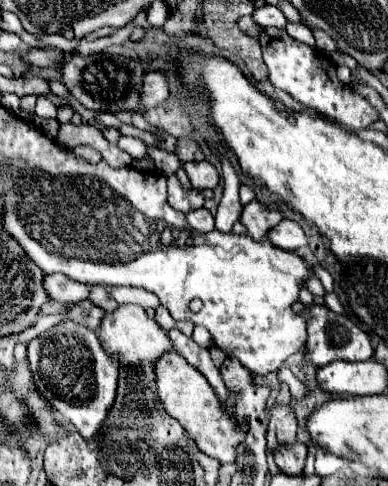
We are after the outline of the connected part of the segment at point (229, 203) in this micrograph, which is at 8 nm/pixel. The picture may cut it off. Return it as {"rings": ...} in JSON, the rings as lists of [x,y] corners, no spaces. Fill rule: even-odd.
{"rings":[[[219,155],[219,160],[222,163],[223,188],[225,188],[225,192],[223,192],[221,204],[219,204],[217,214],[215,214],[215,226],[221,232],[231,232],[231,228],[237,222],[239,212],[243,208],[241,202],[239,202],[239,178],[237,178],[233,166],[224,155]]]}

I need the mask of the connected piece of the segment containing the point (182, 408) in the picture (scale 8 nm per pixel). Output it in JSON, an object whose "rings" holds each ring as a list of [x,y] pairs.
{"rings":[[[175,350],[165,352],[155,362],[155,382],[157,382],[157,396],[165,408],[165,412],[175,418],[185,432],[191,436],[191,440],[197,444],[201,452],[207,456],[217,458],[221,464],[229,464],[235,460],[235,448],[245,438],[247,428],[239,428],[229,414],[221,408],[213,388],[207,384],[203,374],[187,364],[183,356],[179,356]]]}

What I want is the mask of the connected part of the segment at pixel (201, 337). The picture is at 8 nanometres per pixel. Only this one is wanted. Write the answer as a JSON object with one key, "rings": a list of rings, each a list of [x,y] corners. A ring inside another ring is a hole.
{"rings":[[[198,325],[194,327],[192,338],[201,348],[205,348],[207,350],[209,350],[213,345],[211,335],[203,326]]]}

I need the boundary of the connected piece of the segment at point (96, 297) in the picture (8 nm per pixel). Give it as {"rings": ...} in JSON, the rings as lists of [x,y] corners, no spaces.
{"rings":[[[94,285],[91,289],[89,299],[105,312],[113,312],[119,307],[119,304],[110,296],[110,291],[109,287]]]}

